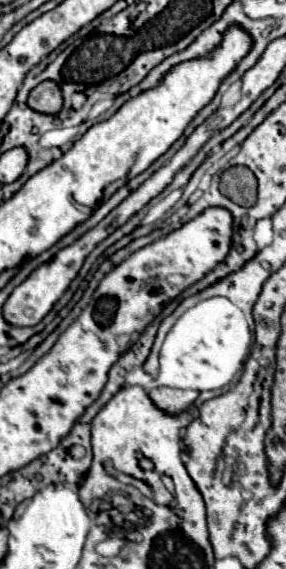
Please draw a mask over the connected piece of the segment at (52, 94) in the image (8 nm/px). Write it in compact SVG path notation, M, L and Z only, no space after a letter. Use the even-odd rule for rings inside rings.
M43 81L41 85L37 85L27 99L27 105L37 111L37 113L45 113L45 115L57 115L61 111L63 105L63 97L61 97L61 89L53 83L53 81Z

